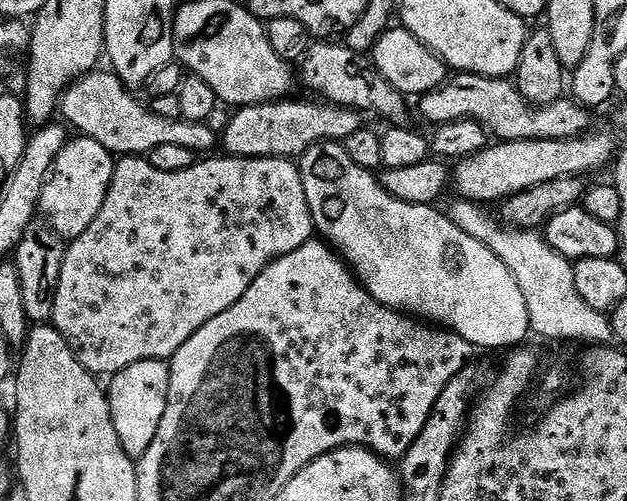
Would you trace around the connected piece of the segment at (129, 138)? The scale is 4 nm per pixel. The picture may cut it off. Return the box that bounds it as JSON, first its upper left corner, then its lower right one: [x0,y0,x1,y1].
[61,71,217,155]

